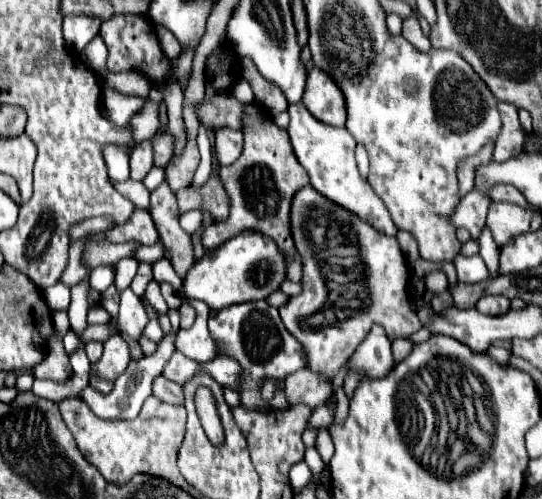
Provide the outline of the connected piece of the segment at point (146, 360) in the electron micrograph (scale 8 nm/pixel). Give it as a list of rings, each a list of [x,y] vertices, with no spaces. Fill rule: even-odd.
[[[171,309],[167,312],[167,315],[170,319],[173,331],[163,338],[163,342],[159,342],[155,354],[143,356],[139,362],[131,362],[131,364],[127,366],[127,370],[115,380],[115,388],[113,388],[113,392],[111,392],[109,396],[101,396],[101,394],[99,394],[97,390],[93,390],[91,386],[87,386],[87,388],[81,392],[81,400],[87,402],[87,406],[89,406],[97,416],[107,418],[107,420],[115,420],[115,418],[117,418],[117,420],[127,420],[127,418],[135,418],[135,416],[139,414],[143,402],[151,396],[151,382],[153,382],[153,378],[163,372],[165,364],[169,362],[169,358],[171,358],[171,354],[173,354],[173,350],[175,350],[175,348],[173,348],[173,340],[175,340],[175,336],[180,330],[179,309]]]

